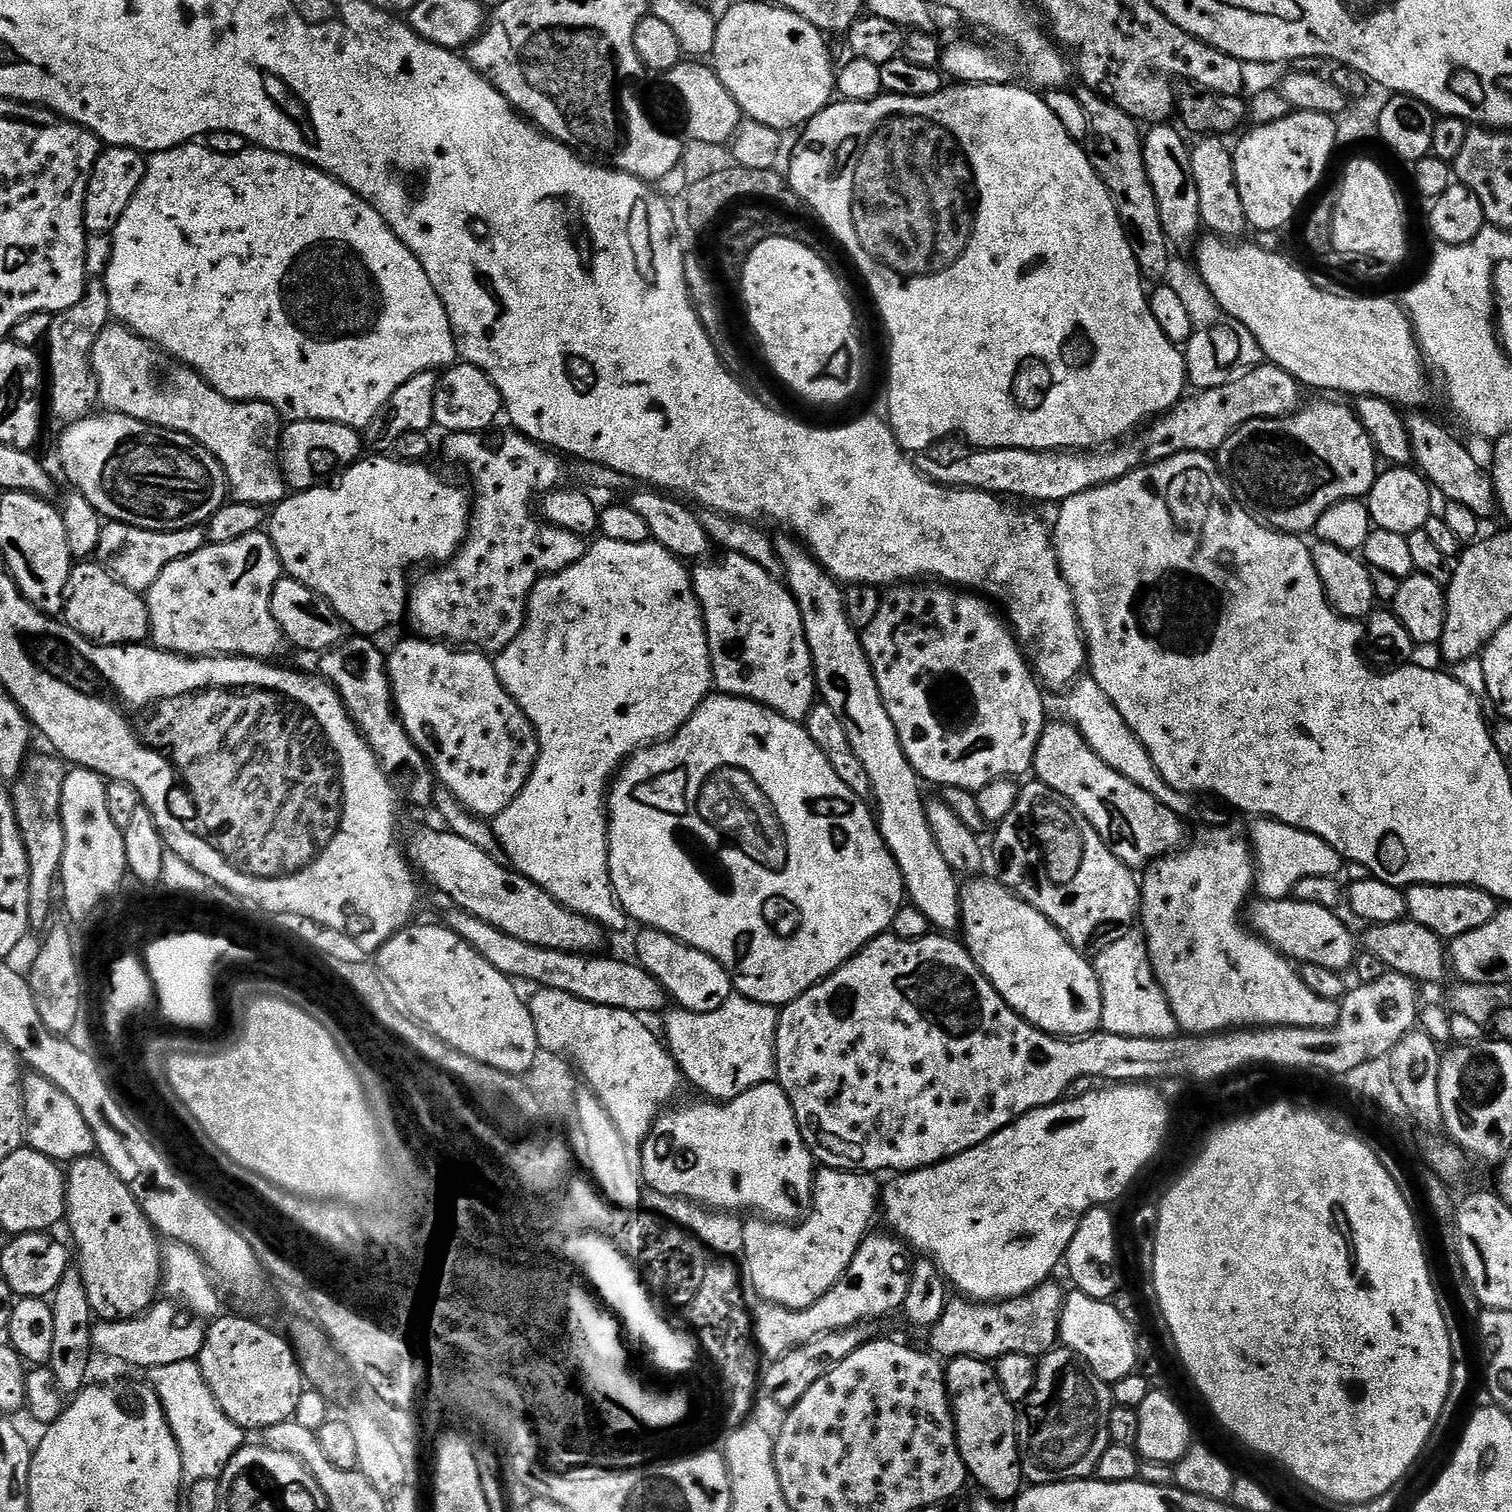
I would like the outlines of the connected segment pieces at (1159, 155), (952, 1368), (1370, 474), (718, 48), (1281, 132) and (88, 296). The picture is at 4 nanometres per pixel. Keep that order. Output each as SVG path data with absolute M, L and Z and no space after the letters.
M1152 126L1143 133L1146 174L1150 178L1150 186L1154 186L1154 198L1158 198L1158 210L1169 245L1191 245L1197 239L1196 231L1202 228L1198 186L1194 186L1192 173L1192 153L1189 145L1184 145L1183 138L1174 129L1164 127L1168 126Z
M957 1356L947 1365L946 1383L949 1397L954 1398L956 1441L969 1477L977 1480L991 1499L1015 1501L1024 1480L1022 1440L1020 1444L1016 1437L1017 1405L1008 1400L996 1377L995 1367L973 1356Z
M1316 400L1313 402L1313 404L1305 403L1303 406L1296 409L1295 412L1290 413L1289 416L1282 416L1279 420L1251 420L1249 424L1244 424L1241 426L1235 434L1233 434L1227 442L1224 443L1219 449L1218 449L1218 456L1219 459L1222 461L1224 459L1224 464L1226 467L1228 467L1228 472L1226 471L1227 479L1230 481L1230 488L1231 491L1234 493L1235 499L1239 501L1239 503L1243 504L1245 509L1251 515L1255 516L1257 520L1260 521L1262 524L1267 524L1270 528L1275 528L1277 532L1283 532L1285 534L1305 534L1304 532L1311 533L1313 529L1316 527L1316 523L1318 522L1318 518L1322 518L1322 514L1326 511L1331 504L1337 504L1338 502L1342 502L1343 500L1358 500L1364 497L1367 497L1368 491L1372 489L1374 486L1374 482L1376 481L1376 477L1378 475L1378 467L1376 468L1376 464L1378 465L1378 457L1376 454L1376 447L1373 446L1371 438L1366 434L1366 430L1362 426L1359 418L1356 416L1355 411L1351 407L1348 408L1344 404L1331 404L1328 400Z
M760 2L760 4L736 4L724 17L722 15L719 17L716 26L716 41L714 42L714 50L710 60L716 69L722 86L726 86L726 90L730 90L730 94L738 102L741 113L747 119L757 120L762 126L770 126L775 128L777 132L784 134L787 133L787 128L803 129L808 121L813 120L823 108L833 103L834 93L836 92L836 72L834 71L834 64L832 68L832 56L828 53L828 44L824 40L827 40L825 33L819 32L814 26L810 26L810 22L806 22L806 18L798 18L798 14L794 14L790 10L775 8L766 2Z
M1293 111L1286 118L1282 118L1278 122L1270 122L1269 124L1261 124L1251 129L1240 140L1240 145L1235 145L1232 161L1234 162L1234 174L1236 175L1236 189L1238 190L1238 198L1242 198L1242 210L1246 210L1246 218L1249 225L1253 229L1257 228L1260 232L1276 232L1279 228L1284 228L1296 216L1296 211L1303 206L1308 200L1308 195L1315 190L1320 184L1320 179L1324 176L1324 171L1328 168L1328 163L1332 160L1332 151L1338 148L1335 136L1336 121L1333 117L1326 114L1314 114L1313 112L1297 112Z
M100 278L87 281L84 297L74 306L70 306L70 310L53 315L46 341L46 400L47 403L48 400L52 403L52 416L60 426L78 422L97 407L96 375L92 372L92 347L98 334L102 334L102 330L108 327L109 323L108 291L104 289L104 281Z

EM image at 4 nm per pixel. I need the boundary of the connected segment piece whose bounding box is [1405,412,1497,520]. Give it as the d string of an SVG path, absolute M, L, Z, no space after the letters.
M1412 412L1405 417L1405 425L1408 432L1408 438L1411 441L1411 452L1413 463L1417 466L1417 469L1423 474L1424 478L1439 492L1439 490L1446 496L1444 497L1449 503L1466 506L1468 510L1475 512L1476 516L1479 516L1482 520L1487 520L1492 514L1496 512L1496 492L1493 490L1493 482L1489 471L1484 467L1480 466L1479 462L1472 456L1471 452L1456 438L1453 434L1446 430L1442 425L1431 420L1430 417L1424 415L1424 412Z

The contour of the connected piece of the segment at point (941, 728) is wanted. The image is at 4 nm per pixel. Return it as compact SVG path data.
M904 582L901 583L899 586L893 587L891 590L885 591L880 602L878 615L874 617L874 622L870 622L870 626L863 629L862 632L864 653L866 654L866 658L868 659L868 661L870 662L870 666L872 667L872 673L874 674L874 678L878 682L878 690L880 691L880 697L882 698L882 702L886 706L886 714L890 714L890 722L894 722L894 730L898 730L900 745L902 746L902 750L906 754L906 758L910 762L910 766L914 766L914 770L918 775L920 775L921 781L928 783L929 780L929 782L932 784L940 784L939 787L941 789L949 788L950 786L958 786L962 790L975 793L979 792L980 789L985 788L986 786L990 786L990 782L994 782L995 780L1021 778L1020 776L1024 776L1026 774L1029 775L1029 773L1032 772L1032 759L1034 758L1034 754L1036 753L1036 747L1038 746L1038 742L1040 741L1040 735L1044 733L1044 725L1046 723L1046 696L1045 693L1042 691L1041 685L1038 683L1034 675L1033 669L1030 667L1022 651L1021 645L1017 642L1016 638L1014 637L1013 631L1009 628L1009 625L1005 623L1005 621L1002 619L1002 616L1002 621L1000 621L999 614L996 613L990 605L988 605L991 603L989 603L989 601L985 599L983 595L969 594L967 591L957 590L955 587L952 586L936 586L940 588L923 588L924 586L925 585L920 582Z

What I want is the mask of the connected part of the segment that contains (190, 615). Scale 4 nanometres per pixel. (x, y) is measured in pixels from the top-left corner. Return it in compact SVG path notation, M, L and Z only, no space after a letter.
M267 531L251 532L225 544L205 543L194 554L170 562L148 587L151 643L189 658L246 656L271 661L285 643L272 613L274 586L281 578L280 559Z

